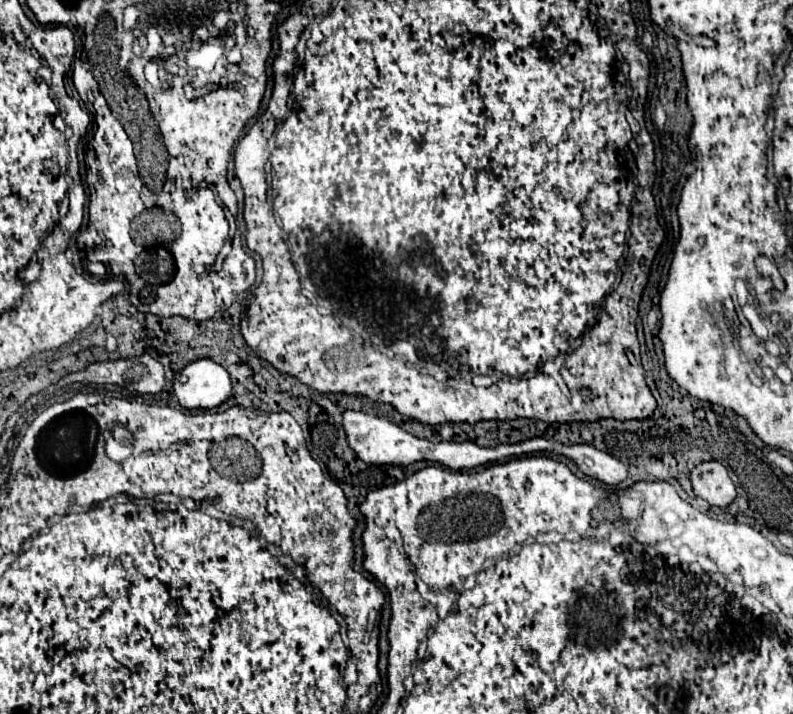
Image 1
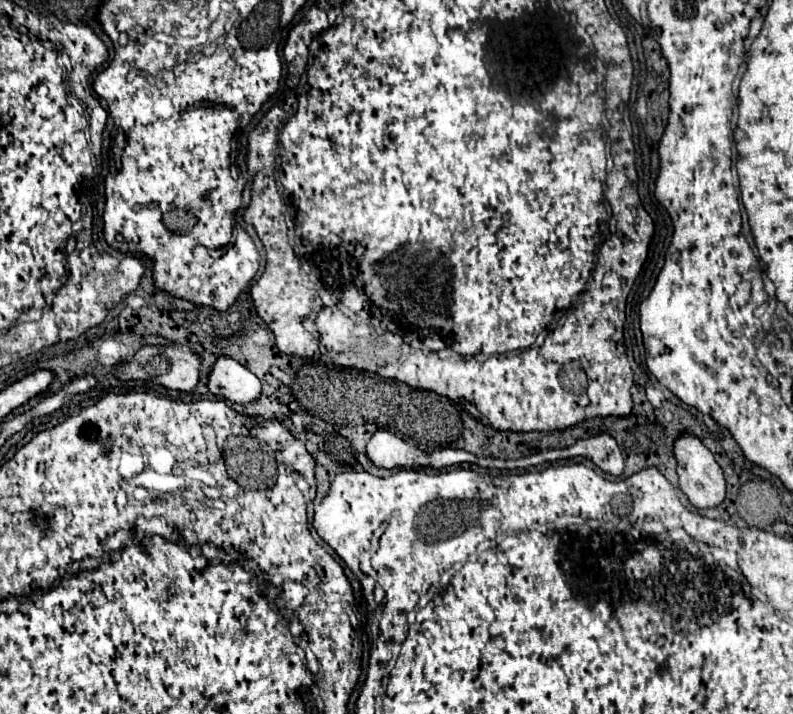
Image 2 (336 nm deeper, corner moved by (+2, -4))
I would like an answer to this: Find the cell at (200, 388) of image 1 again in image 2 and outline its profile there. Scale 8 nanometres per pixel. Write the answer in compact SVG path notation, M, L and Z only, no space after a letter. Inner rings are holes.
M220 356L208 374L208 390L230 402L254 402L260 396L260 388L260 380L228 356Z

